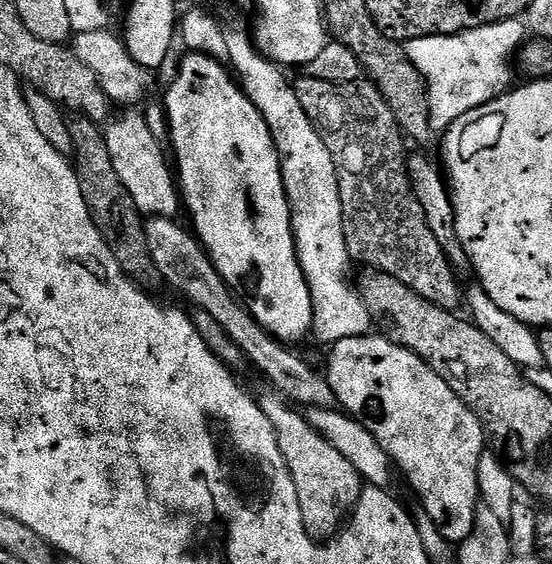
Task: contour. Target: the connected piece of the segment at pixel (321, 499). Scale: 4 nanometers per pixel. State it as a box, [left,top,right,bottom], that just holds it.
[259,396,362,542]

